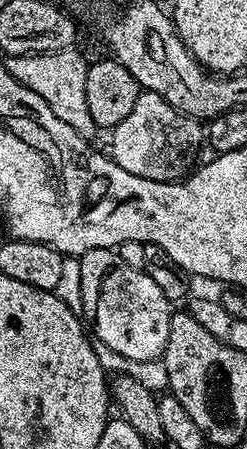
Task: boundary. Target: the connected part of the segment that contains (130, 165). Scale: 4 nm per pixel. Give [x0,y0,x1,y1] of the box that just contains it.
[111,91,203,182]

